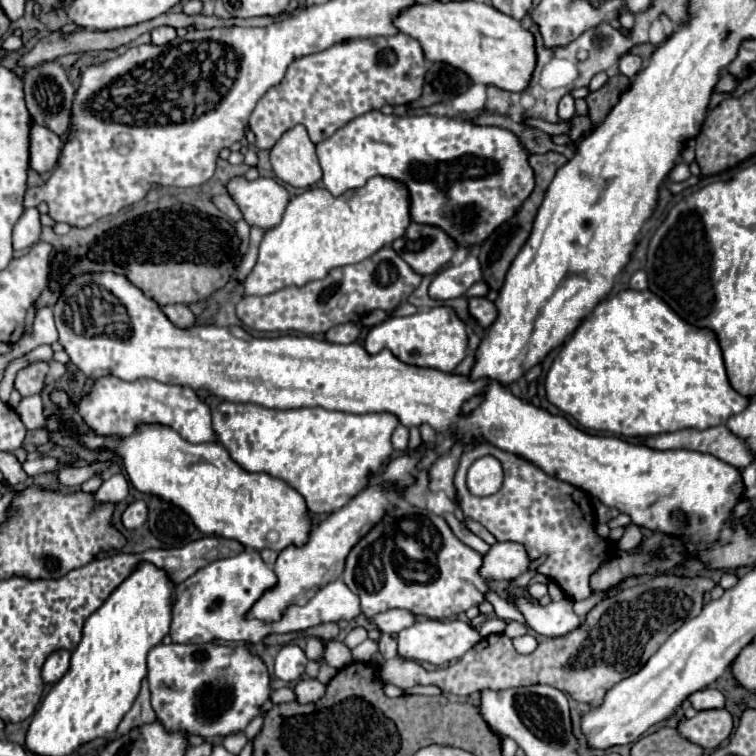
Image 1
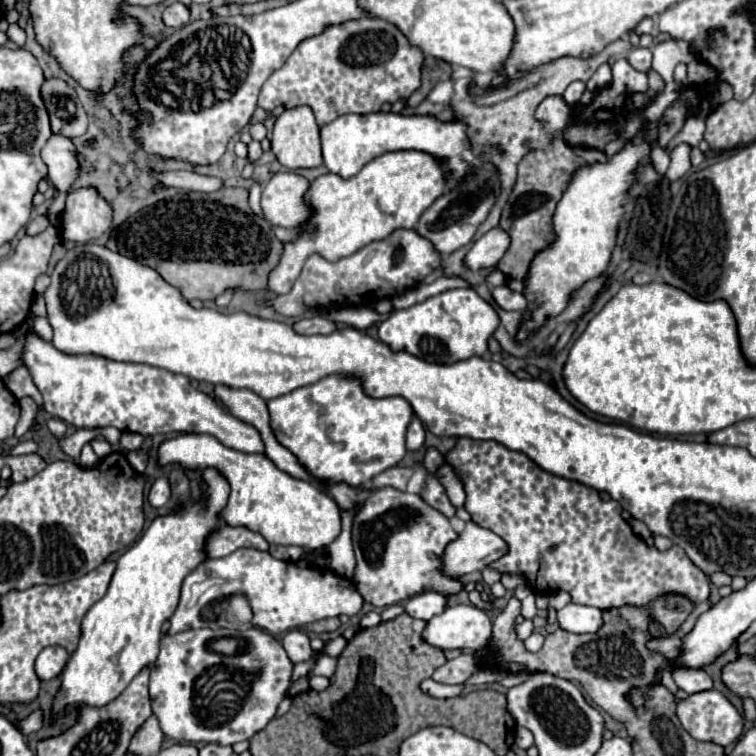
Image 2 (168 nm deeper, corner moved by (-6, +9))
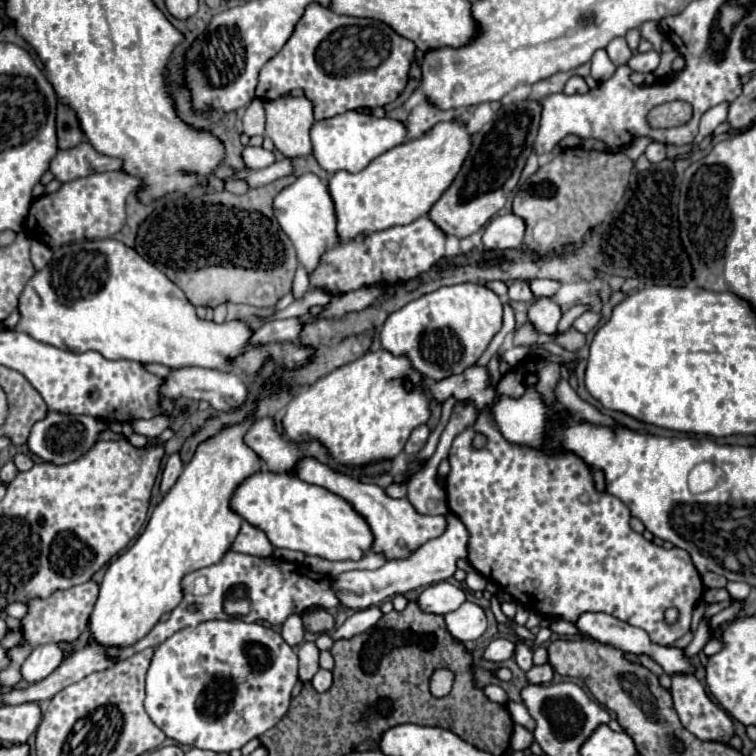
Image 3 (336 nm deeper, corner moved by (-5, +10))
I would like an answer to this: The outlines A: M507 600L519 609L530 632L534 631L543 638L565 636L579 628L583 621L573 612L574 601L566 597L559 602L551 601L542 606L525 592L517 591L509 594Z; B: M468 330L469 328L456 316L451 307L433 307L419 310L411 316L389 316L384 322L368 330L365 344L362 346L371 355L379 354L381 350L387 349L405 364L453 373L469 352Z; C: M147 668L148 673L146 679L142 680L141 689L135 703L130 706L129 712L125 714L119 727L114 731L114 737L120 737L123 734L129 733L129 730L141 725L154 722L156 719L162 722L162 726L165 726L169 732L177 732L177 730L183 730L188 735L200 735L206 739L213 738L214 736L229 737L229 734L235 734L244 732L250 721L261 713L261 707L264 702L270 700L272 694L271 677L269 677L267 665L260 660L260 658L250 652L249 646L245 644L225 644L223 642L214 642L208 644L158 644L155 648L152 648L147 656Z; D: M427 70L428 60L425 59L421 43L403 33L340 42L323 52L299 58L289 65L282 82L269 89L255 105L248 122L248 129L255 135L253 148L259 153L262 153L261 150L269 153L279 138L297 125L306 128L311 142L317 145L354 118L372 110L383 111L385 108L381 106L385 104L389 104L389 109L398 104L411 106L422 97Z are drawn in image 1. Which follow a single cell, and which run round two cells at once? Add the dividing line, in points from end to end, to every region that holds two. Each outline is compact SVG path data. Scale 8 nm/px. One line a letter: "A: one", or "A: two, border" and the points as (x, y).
A: one
B: one
C: two, border (146, 678), (150, 703), (156, 718)
D: one

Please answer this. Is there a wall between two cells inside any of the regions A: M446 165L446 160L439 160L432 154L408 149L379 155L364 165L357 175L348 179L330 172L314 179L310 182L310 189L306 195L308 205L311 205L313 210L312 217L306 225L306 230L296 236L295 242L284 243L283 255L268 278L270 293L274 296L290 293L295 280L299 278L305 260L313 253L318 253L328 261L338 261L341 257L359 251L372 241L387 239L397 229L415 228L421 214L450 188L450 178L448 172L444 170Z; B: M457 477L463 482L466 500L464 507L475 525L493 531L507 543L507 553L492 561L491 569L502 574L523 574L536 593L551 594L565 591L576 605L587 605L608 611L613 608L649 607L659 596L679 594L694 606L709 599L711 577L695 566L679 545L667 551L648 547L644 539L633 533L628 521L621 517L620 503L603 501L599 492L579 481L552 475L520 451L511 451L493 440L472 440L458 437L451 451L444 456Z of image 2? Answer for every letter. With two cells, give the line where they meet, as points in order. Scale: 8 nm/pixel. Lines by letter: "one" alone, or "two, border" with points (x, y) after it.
A: one
B: one

